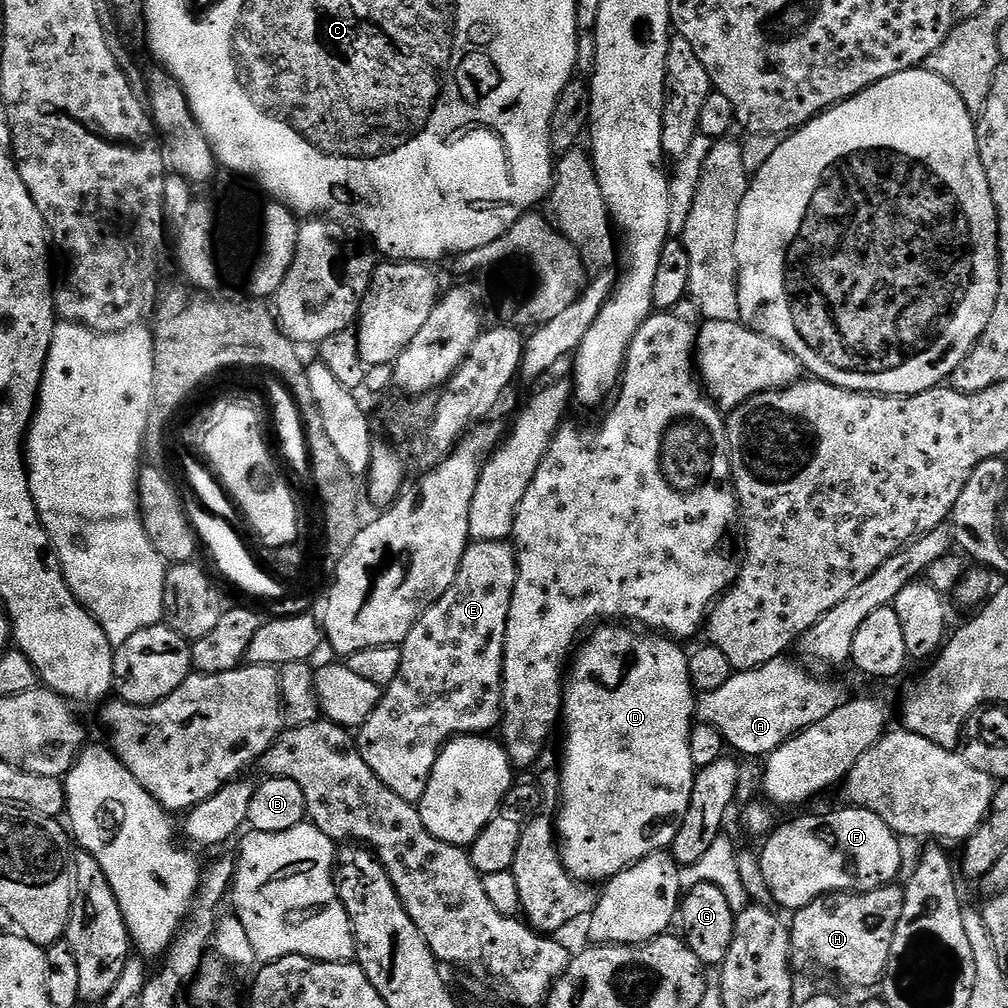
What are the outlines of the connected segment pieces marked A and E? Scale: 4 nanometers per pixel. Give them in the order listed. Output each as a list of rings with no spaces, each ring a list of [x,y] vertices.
[[[789,658],[771,660],[754,670],[733,671],[726,686],[703,693],[698,700],[698,716],[705,724],[713,724],[722,734],[729,749],[744,756],[766,758],[791,736],[822,722],[826,714],[843,704],[846,693],[836,684],[807,672]]]
[[[478,540],[469,543],[468,549],[464,551],[462,562],[458,566],[458,574],[454,578],[454,582],[450,586],[450,590],[446,590],[446,594],[442,594],[442,598],[438,598],[438,602],[434,602],[423,614],[418,618],[418,622],[414,622],[414,626],[410,630],[410,634],[406,634],[404,643],[399,645],[400,653],[402,654],[402,666],[398,666],[398,674],[394,674],[394,682],[390,682],[381,691],[380,701],[378,706],[374,706],[374,714],[370,714],[370,718],[366,718],[366,722],[358,729],[358,735],[355,737],[356,748],[362,754],[362,758],[366,762],[366,766],[370,766],[370,770],[374,770],[374,774],[378,774],[378,778],[390,790],[394,790],[394,794],[398,794],[398,798],[406,798],[406,802],[414,805],[419,805],[420,799],[424,797],[424,791],[428,785],[430,774],[434,770],[434,762],[438,762],[440,752],[444,745],[449,740],[457,736],[471,736],[473,734],[488,734],[491,733],[491,728],[499,729],[502,724],[502,713],[504,711],[504,699],[502,698],[502,682],[504,681],[504,647],[506,646],[506,618],[510,618],[510,598],[514,598],[514,582],[516,581],[516,549],[508,540]]]

